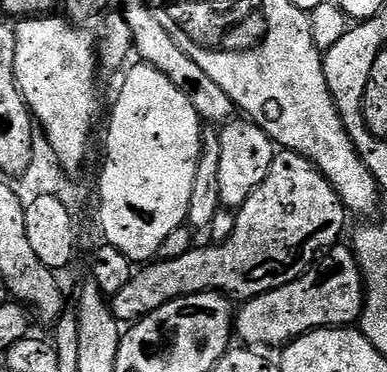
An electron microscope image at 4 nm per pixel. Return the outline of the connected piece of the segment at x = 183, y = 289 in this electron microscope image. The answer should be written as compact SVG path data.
M286 150L276 151L275 157L273 158L273 166L269 166L269 174L265 178L265 182L261 182L261 186L255 190L255 193L243 203L242 208L235 212L235 229L226 242L223 244L211 242L208 243L208 248L195 246L190 252L182 254L179 258L173 258L172 260L156 259L154 262L140 267L143 269L141 269L140 272L138 269L138 271L132 275L131 280L125 282L125 286L121 286L121 290L117 290L115 296L110 297L109 303L111 305L111 313L114 314L116 320L120 322L143 320L150 312L157 310L161 306L165 306L170 300L176 300L182 296L192 296L198 292L222 292L231 298L240 296L240 301L243 302L252 300L254 296L260 296L269 290L277 290L281 286L293 282L301 274L305 274L308 268L320 259L321 254L326 253L340 243L339 235L342 234L343 227L347 224L347 219L349 219L349 213L347 207L343 204L343 199L339 196L334 186L325 178L325 174L321 172L319 167L317 167L312 160L305 158L301 154L297 154L296 152L288 152Z

